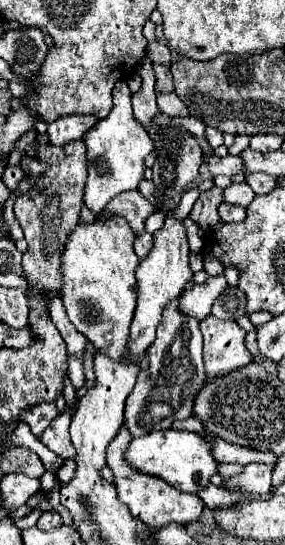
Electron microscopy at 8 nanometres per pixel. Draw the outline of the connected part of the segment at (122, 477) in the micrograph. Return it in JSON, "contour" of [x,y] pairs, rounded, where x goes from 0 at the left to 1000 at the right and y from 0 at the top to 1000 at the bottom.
{"contour":[[[428,778],[421,793],[393,807],[393,815],[379,818],[372,851],[400,866],[400,888],[407,888],[407,899],[414,899],[414,914],[456,932],[463,947],[505,954],[512,961],[526,961],[540,969],[568,969],[575,961],[589,961],[604,954],[639,958],[639,961],[695,954],[695,947],[709,943],[709,932],[716,932],[709,917],[695,910],[674,910],[674,906],[653,906],[653,903],[632,903],[632,899],[604,895],[589,884],[561,881],[554,873],[519,873],[491,862],[470,862],[435,840],[435,829],[456,818],[456,811],[463,811],[463,796],[449,793],[449,782]]]}

